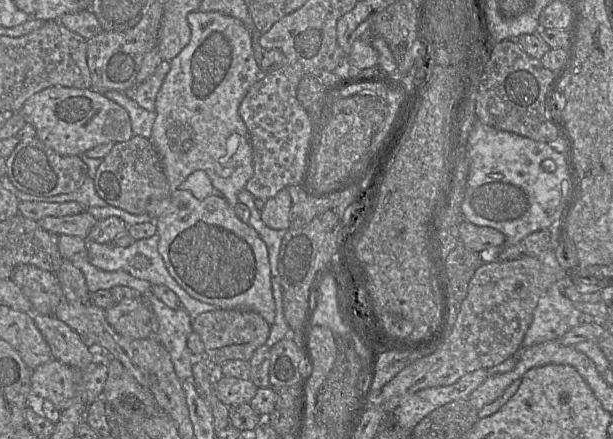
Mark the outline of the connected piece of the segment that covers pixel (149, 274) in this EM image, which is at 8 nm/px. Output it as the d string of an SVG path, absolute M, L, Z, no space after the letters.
M153 235L150 238L145 238L135 241L132 245L122 248L114 246L110 243L97 243L87 241L86 252L89 262L103 271L125 271L131 276L146 280L152 285L164 285L171 289L179 298L181 307L183 307L191 319L196 318L199 314L216 310L217 307L208 303L201 302L191 297L170 275L162 256L158 251L159 235Z

